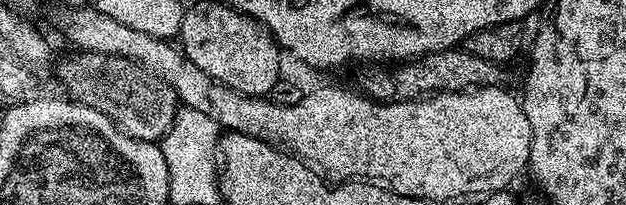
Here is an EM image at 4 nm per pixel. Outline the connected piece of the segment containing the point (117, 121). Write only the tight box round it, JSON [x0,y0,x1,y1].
[62,52,180,142]

